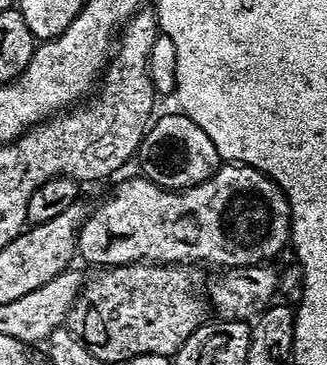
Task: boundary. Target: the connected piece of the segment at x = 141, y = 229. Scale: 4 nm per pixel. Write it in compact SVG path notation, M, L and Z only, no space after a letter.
M225 162L216 174L193 187L169 189L143 177L124 179L108 195L105 203L91 208L76 233L79 258L97 263L97 268L121 267L127 263L174 263L197 265L213 263L216 269L259 267L272 261L283 247L287 248L292 233L290 205L282 189L268 175L244 163Z

